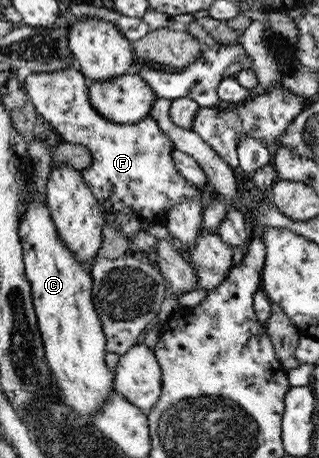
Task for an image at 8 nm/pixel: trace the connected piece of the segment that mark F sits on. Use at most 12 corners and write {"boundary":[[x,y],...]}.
{"boundary":[[76,67],[24,72],[37,115],[130,244],[201,190],[156,122],[104,119]]}

